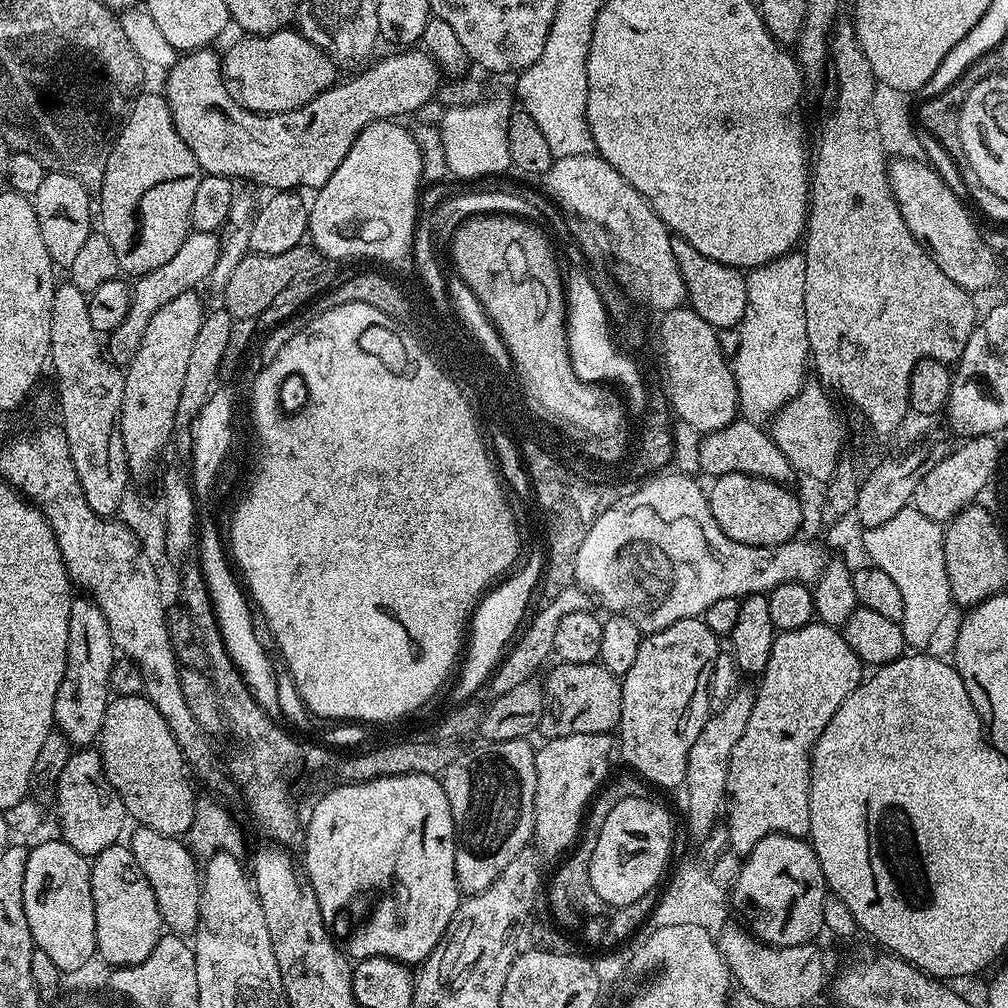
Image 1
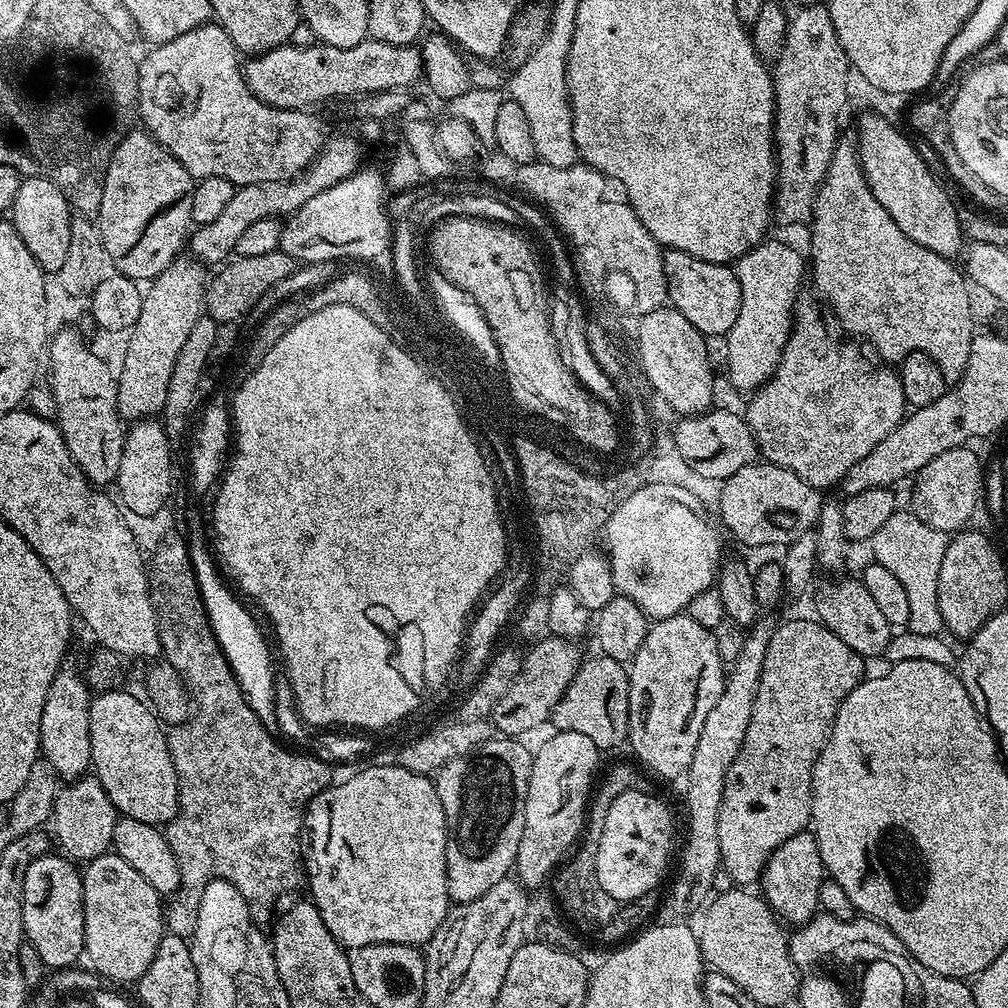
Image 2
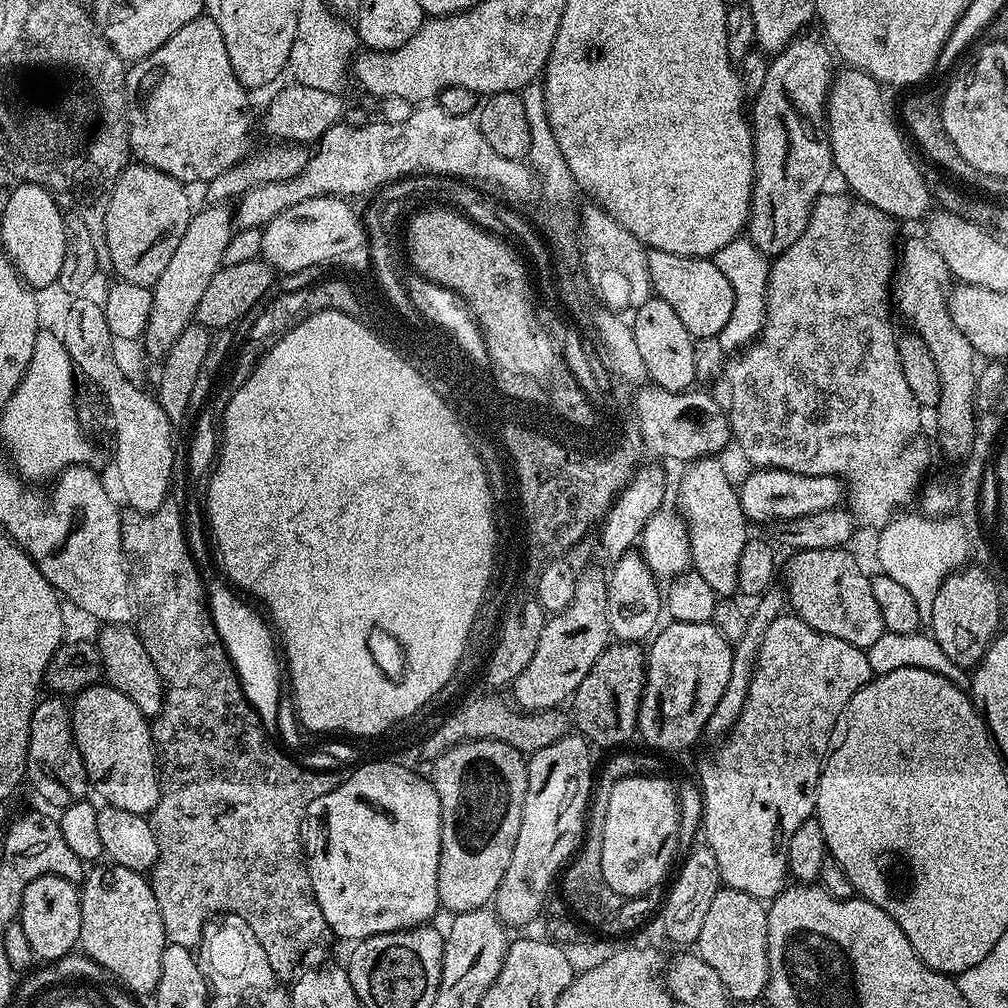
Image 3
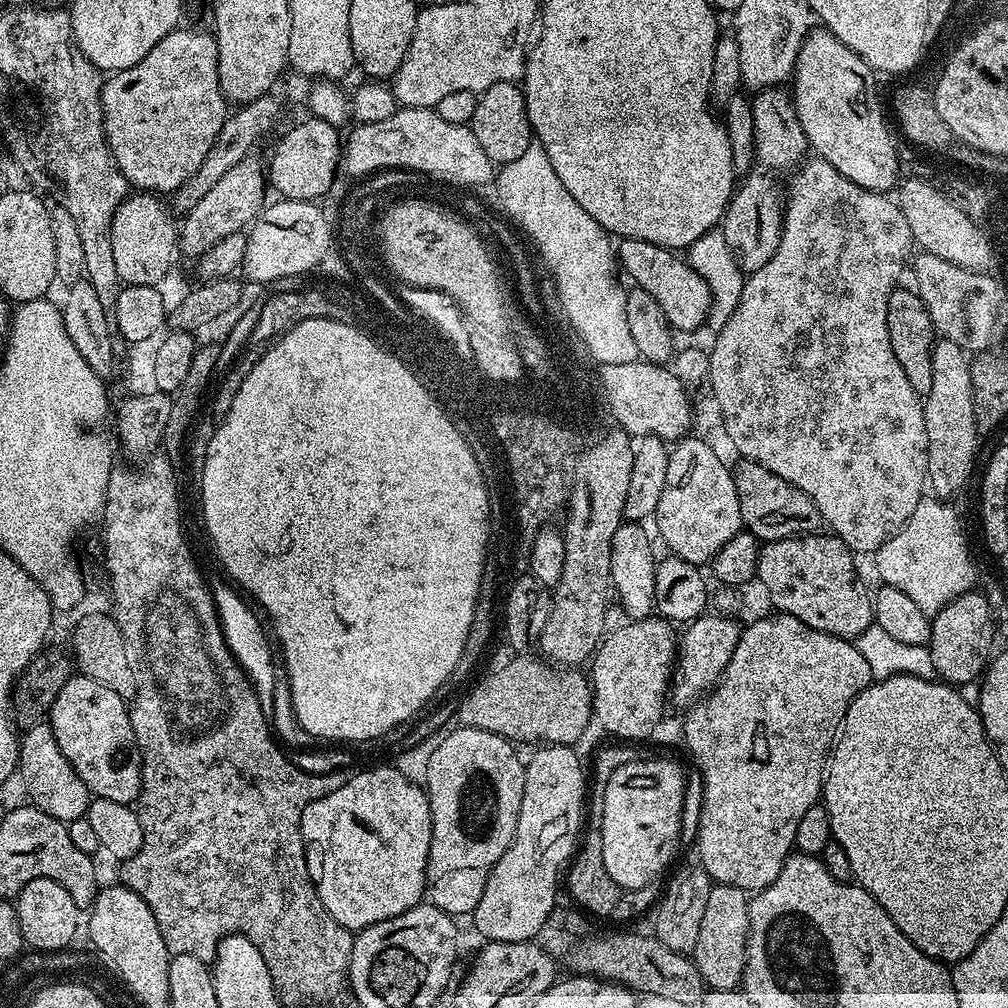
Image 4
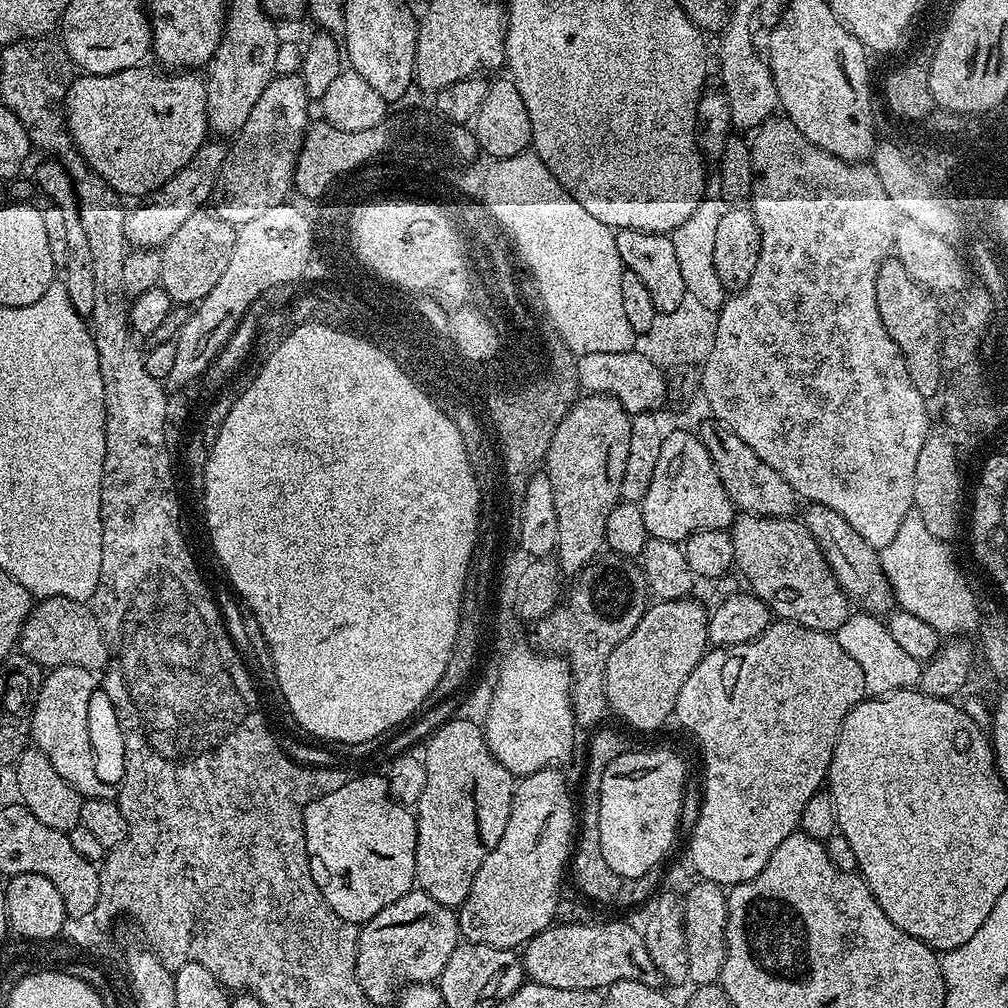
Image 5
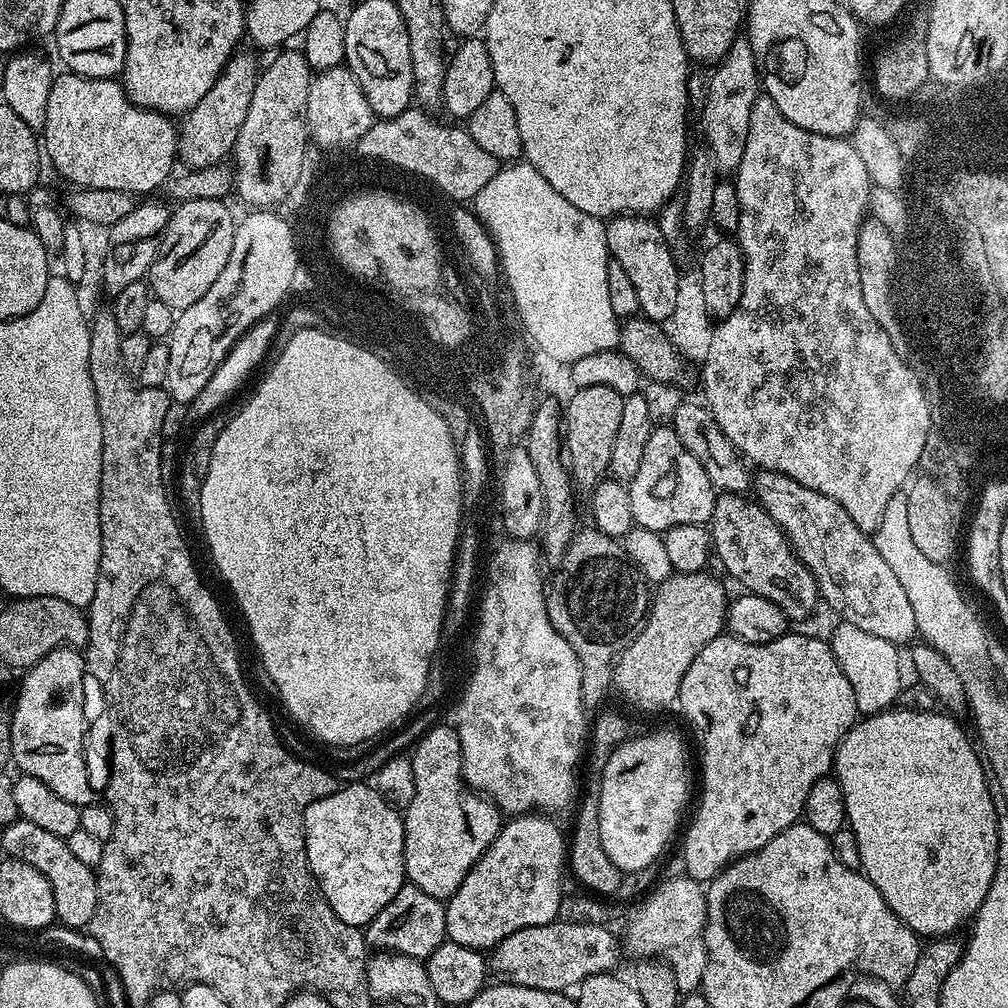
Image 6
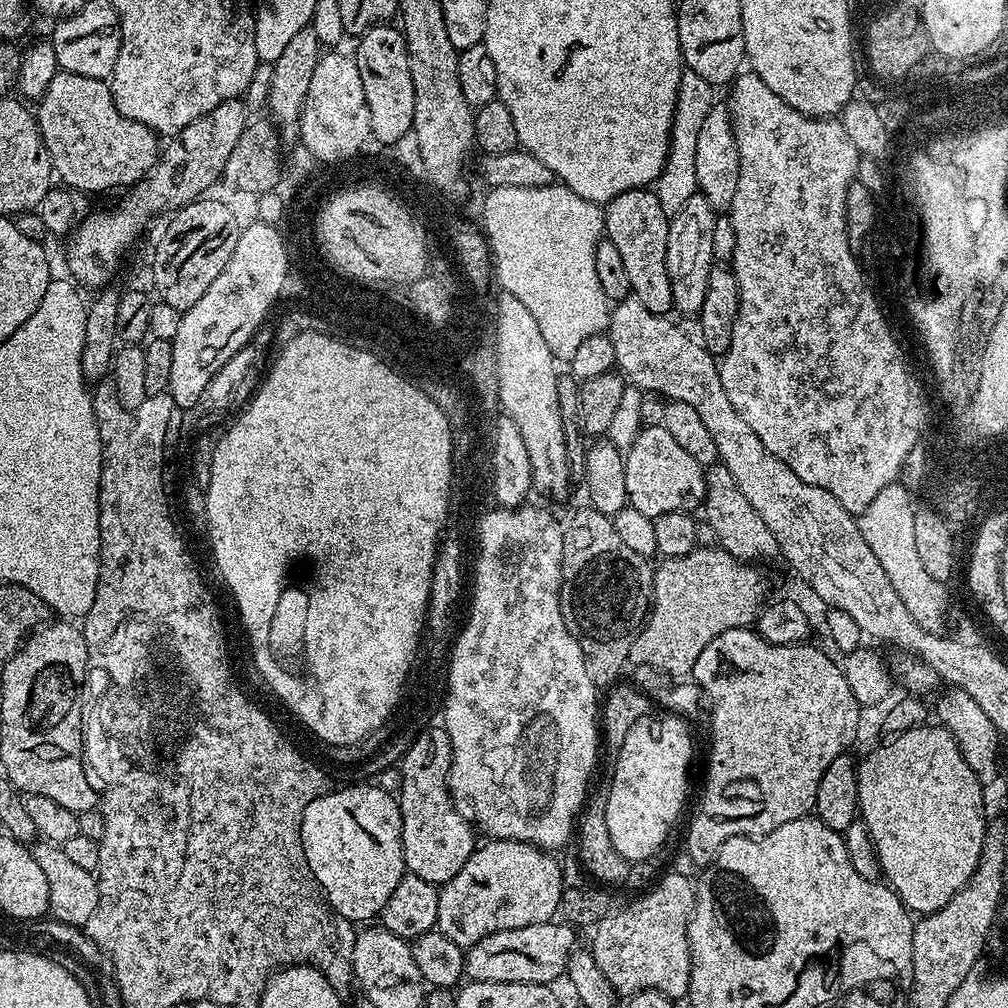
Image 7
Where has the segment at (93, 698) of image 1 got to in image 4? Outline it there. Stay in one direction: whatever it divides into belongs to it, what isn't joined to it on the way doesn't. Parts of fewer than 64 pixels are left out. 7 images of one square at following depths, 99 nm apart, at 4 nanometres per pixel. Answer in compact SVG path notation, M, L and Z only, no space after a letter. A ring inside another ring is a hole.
M41 722L23 729L20 736L19 779L24 779L24 788L28 791L27 799L35 807L42 809L50 818L58 818L65 822L85 819L88 811L90 793L86 782L78 778L74 766L66 762L62 750L58 750L58 742L54 738L51 724Z

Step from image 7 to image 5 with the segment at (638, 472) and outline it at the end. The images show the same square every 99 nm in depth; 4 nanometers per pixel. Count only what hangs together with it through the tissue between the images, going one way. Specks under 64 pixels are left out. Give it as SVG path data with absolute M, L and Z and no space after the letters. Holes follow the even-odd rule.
M669 431L665 435L662 450L658 453L658 463L654 466L654 476L650 478L650 488L646 490L644 499L639 505L642 510L642 522L646 522L649 537L663 540L683 542L689 536L702 530L718 530L719 528L728 530L731 529L734 519L732 500L726 494L718 470L695 431Z

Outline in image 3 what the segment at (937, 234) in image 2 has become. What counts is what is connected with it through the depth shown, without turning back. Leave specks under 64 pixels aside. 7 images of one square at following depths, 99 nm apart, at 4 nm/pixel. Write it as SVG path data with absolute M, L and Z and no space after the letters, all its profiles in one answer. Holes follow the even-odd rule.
M845 67L843 71L837 71L831 77L830 87L826 93L826 120L828 116L826 135L828 145L832 148L832 163L835 171L838 176L840 172L841 178L853 188L849 189L859 199L882 210L893 220L903 222L903 220L916 220L919 216L927 217L934 204L929 181L924 181L919 166L912 161L912 156L908 153L903 138L900 137L901 129L896 120L892 121L892 116L888 113L887 106L884 105L884 96L880 93L882 91L880 81L857 68Z

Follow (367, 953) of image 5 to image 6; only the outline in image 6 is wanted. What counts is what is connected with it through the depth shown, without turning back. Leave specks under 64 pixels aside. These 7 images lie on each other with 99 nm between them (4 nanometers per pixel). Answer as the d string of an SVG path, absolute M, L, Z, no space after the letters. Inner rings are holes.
M405 882L394 894L394 898L363 929L364 941L369 949L382 952L397 952L403 956L413 956L423 961L438 946L444 943L446 930L445 901L426 894L426 890L418 890L410 882Z

